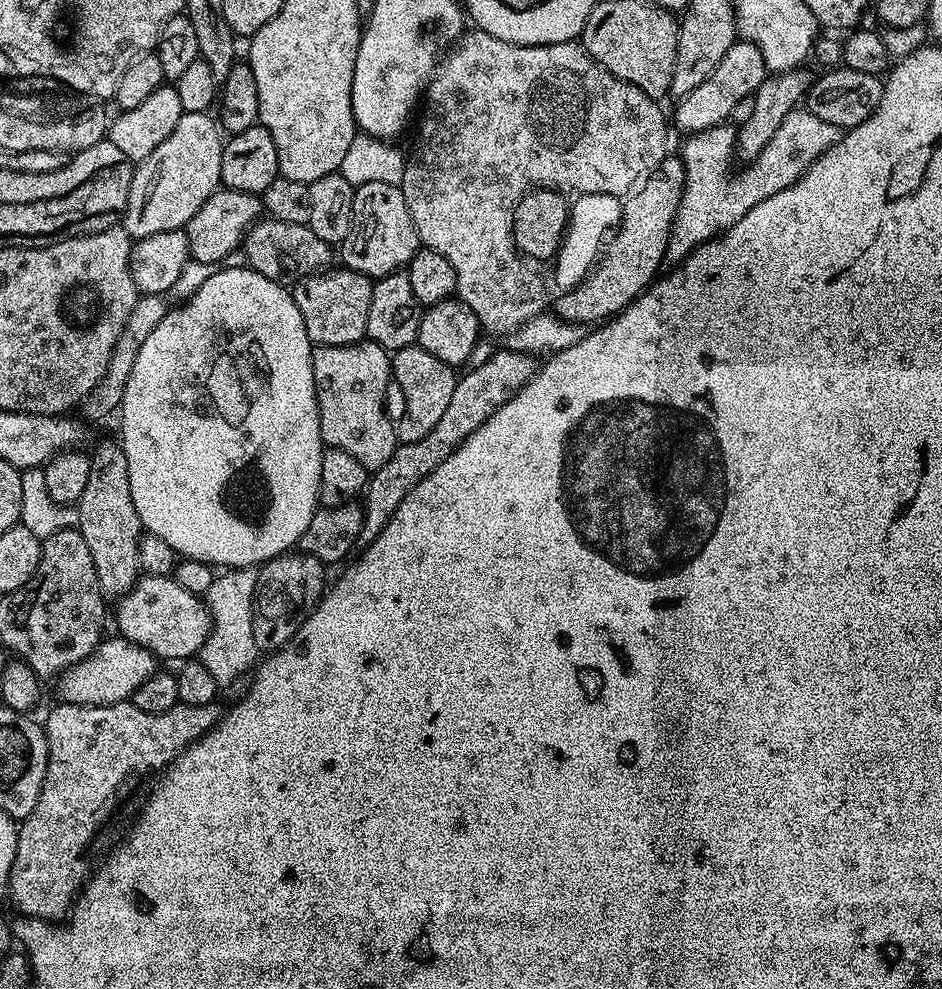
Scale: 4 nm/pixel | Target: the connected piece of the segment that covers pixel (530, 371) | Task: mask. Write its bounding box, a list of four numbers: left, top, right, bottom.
[359,346,538,545]

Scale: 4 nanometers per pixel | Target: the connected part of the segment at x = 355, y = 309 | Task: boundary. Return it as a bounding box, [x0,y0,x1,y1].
[290,267,373,346]

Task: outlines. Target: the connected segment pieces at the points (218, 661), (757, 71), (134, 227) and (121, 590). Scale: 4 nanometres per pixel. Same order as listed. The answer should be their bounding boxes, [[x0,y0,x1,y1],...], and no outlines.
[[198,568,258,686],[676,39,770,134],[122,112,226,241],[78,440,142,598]]

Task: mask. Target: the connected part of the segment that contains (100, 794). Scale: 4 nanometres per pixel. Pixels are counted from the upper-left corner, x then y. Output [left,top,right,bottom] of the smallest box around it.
[8,702,222,922]

